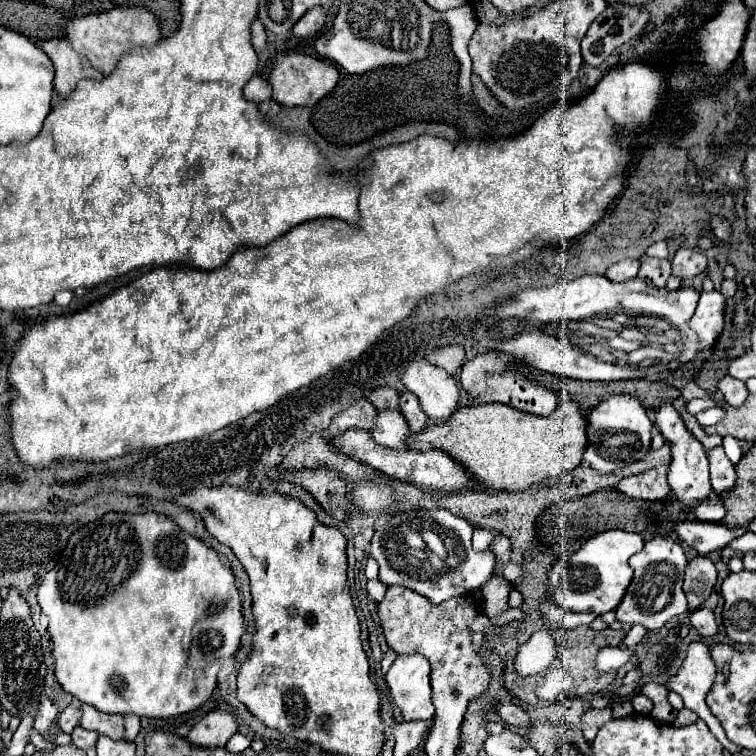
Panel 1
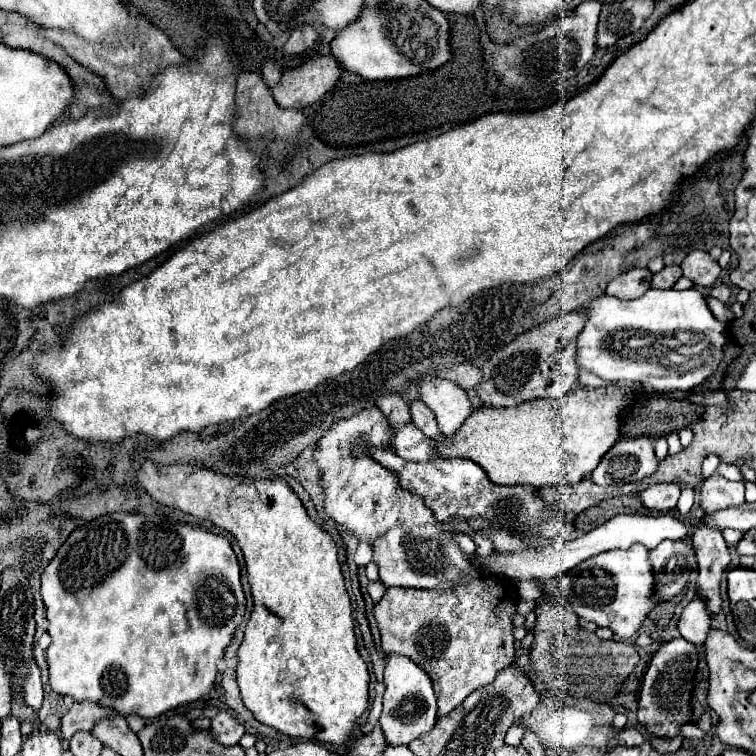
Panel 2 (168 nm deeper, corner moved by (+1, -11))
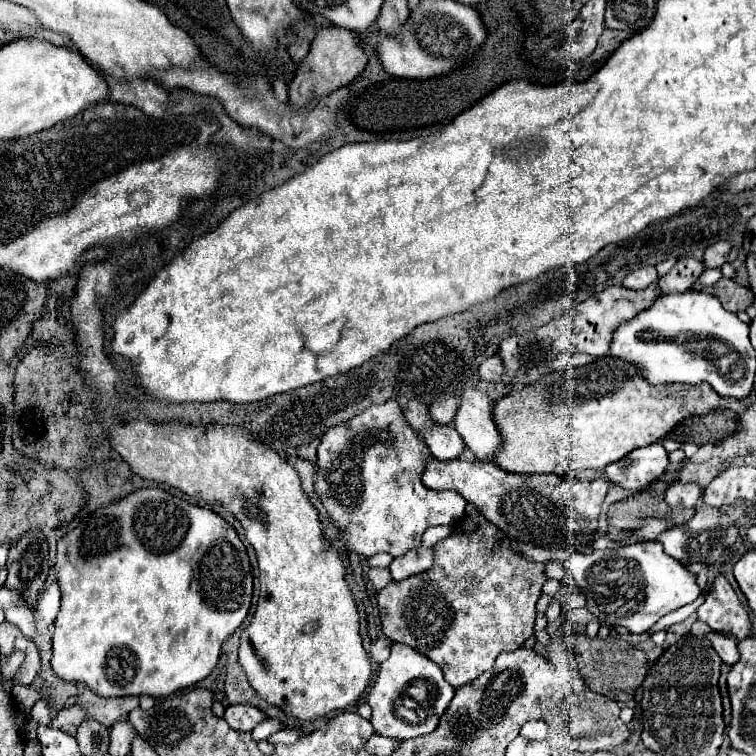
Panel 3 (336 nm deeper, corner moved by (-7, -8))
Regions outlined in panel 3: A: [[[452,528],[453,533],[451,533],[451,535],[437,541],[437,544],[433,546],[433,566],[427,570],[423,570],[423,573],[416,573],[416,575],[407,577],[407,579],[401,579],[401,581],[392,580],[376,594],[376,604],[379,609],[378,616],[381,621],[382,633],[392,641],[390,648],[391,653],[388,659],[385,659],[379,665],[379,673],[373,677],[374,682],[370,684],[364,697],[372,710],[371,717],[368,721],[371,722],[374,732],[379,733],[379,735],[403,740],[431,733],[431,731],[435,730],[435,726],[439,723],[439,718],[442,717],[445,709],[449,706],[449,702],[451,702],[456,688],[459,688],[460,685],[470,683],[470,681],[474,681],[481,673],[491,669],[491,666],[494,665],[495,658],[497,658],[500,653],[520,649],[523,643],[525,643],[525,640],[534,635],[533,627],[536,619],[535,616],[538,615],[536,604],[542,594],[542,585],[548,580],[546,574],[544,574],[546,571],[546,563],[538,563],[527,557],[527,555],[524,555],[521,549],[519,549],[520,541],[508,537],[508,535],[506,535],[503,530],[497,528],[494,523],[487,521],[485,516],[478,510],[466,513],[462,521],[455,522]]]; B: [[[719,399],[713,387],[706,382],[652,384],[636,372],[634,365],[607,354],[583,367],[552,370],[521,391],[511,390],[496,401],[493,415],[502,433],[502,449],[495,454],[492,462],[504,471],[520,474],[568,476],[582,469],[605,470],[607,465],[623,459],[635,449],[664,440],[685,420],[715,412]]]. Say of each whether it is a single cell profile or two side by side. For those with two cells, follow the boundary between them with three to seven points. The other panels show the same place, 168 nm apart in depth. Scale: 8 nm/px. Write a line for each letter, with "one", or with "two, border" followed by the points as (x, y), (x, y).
A: two, border (392, 642), (408, 644), (430, 658), (440, 668), (445, 679), (455, 688)
B: one

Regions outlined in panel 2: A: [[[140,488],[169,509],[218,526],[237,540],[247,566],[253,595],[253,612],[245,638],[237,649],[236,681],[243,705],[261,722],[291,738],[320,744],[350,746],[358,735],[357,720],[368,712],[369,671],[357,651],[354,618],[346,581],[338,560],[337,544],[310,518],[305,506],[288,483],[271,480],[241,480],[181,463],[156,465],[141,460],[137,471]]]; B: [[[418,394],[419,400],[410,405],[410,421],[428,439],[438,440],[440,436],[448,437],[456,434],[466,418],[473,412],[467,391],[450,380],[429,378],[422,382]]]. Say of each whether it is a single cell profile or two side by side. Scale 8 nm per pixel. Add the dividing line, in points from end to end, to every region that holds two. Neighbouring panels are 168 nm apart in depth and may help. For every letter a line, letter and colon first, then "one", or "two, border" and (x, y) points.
A: one
B: two, border (418, 400), (422, 401), (430, 409), (441, 435)

